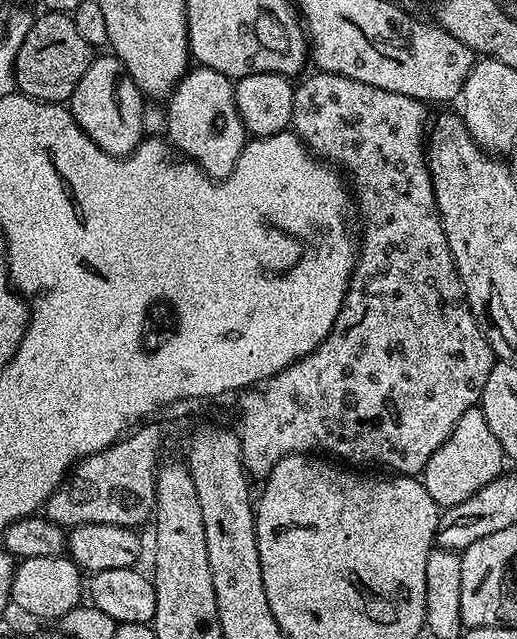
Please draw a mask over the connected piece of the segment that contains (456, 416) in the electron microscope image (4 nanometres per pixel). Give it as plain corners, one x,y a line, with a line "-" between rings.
315,72
315,75
313,75
312,78
307,78
303,83
298,83
298,85
295,86
295,95
293,96
293,116
291,117
291,126
293,127
294,133
298,134
299,139
306,144
308,150
310,150
312,154
318,156
320,159
326,160
328,163
334,164
336,167
342,168
345,171
346,177
349,179
350,185
353,187
353,198
357,203
358,213
359,210
363,213
363,218
367,221
367,223
363,226
363,238
361,234
361,245
357,250
355,271
351,273
351,283
347,286
347,295
341,304
341,312
337,312
337,320
333,324
333,328
329,332
329,336
325,336
325,340
319,347
316,348
316,350
309,352
301,360
297,360
293,364
289,364
281,372
277,372
272,378
267,379
262,388
248,388
238,395
239,426
237,425
237,433
239,435
239,443
241,444
243,468
252,479
259,478
258,480
266,480
266,478
268,478
271,474
271,469
275,467
276,464
282,460
282,458
289,456
290,454
305,454
308,452
322,452
324,455
334,456
336,459
348,458
351,462
376,462
379,466
388,466
388,468
391,469
388,471
394,472
395,474
419,476
422,475
425,464
429,462
429,456
431,456
433,452
441,446
441,444
445,444
445,440
453,432
453,428
457,424
457,420
461,420
461,416
465,412
474,410
479,406
479,398
483,394
485,380
489,380
489,372
493,369
493,367
495,367
497,359
494,352
491,350
491,345
487,343
486,336
480,332
477,320
473,317
473,315
471,315
471,311
467,309
467,300
463,296
463,283
459,281
459,273
457,272
455,261
451,255
449,240
445,236
445,228
441,224
441,216
439,215
439,209
437,208
433,180
431,179
429,168
427,167
427,152
425,149
425,135
429,130
429,114
427,118
427,110
428,107
424,105
424,103
417,101
415,98
401,96
397,92
389,92
385,88
373,88
373,84
361,84
361,80
349,80
340,74

